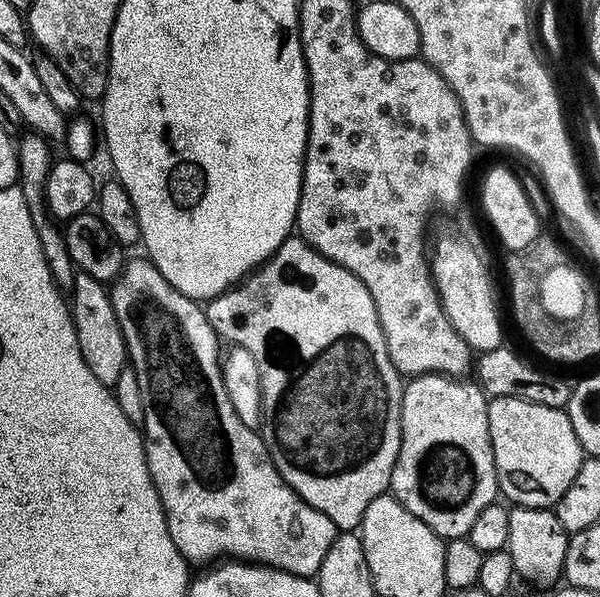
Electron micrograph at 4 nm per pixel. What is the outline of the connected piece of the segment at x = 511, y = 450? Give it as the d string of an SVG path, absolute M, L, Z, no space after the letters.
M493 396L487 405L498 491L504 497L506 494L513 506L536 510L556 507L563 492L571 488L583 461L583 451L568 413L522 398Z

